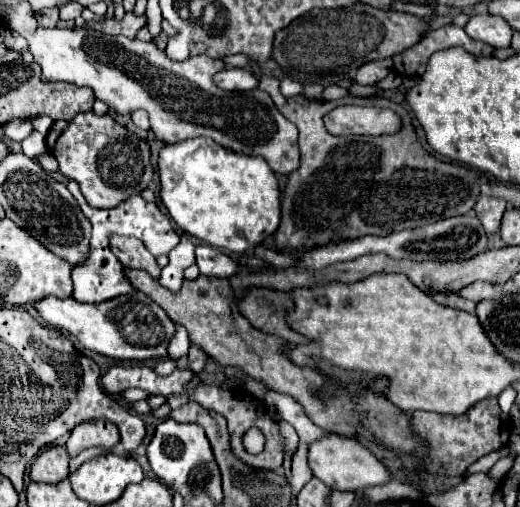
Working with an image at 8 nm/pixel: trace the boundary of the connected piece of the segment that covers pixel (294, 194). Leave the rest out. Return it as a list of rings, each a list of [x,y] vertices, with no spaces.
[[[261,77],[261,83],[259,83],[259,89],[261,91],[267,91],[271,95],[271,99],[277,103],[279,111],[297,125],[299,129],[299,147],[301,147],[301,167],[289,175],[289,183],[287,183],[287,189],[283,193],[283,199],[281,199],[281,225],[277,229],[277,233],[273,235],[275,237],[275,245],[279,249],[283,247],[291,247],[295,251],[299,251],[301,247],[303,249],[311,249],[311,247],[323,247],[327,245],[329,241],[335,241],[337,239],[357,239],[357,237],[363,237],[363,235],[389,235],[393,231],[401,231],[401,229],[413,229],[413,227],[419,227],[419,225],[427,225],[427,223],[435,223],[439,219],[447,219],[447,217],[455,217],[455,215],[465,215],[473,209],[473,203],[477,201],[479,197],[479,177],[481,173],[477,169],[467,169],[463,165],[455,165],[455,163],[445,163],[445,161],[439,161],[435,159],[433,155],[429,155],[421,143],[417,141],[415,137],[415,129],[411,125],[411,113],[403,107],[403,105],[395,105],[391,103],[389,99],[381,99],[385,101],[381,107],[389,107],[393,109],[399,117],[401,117],[401,129],[399,133],[395,135],[381,135],[381,137],[333,137],[325,131],[323,127],[323,121],[321,121],[321,103],[323,101],[311,101],[311,99],[305,99],[303,95],[295,95],[295,97],[283,97],[281,91],[279,91],[279,79],[277,77]]]

